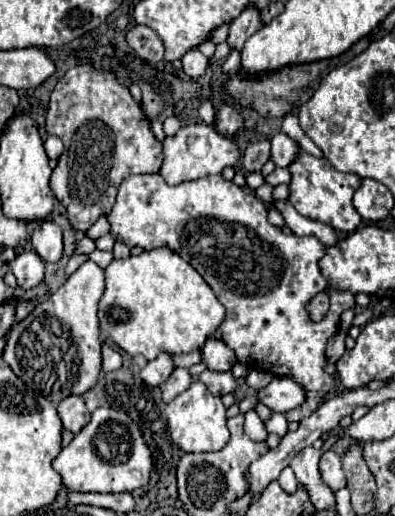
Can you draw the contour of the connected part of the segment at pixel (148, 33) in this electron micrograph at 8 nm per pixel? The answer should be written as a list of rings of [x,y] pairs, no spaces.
[[[135,25],[127,31],[125,35],[127,39],[127,45],[139,55],[143,57],[145,61],[149,63],[159,63],[163,61],[163,55],[165,55],[165,47],[163,43],[159,41],[159,37],[155,35],[155,31],[151,27],[141,27],[141,25]]]

